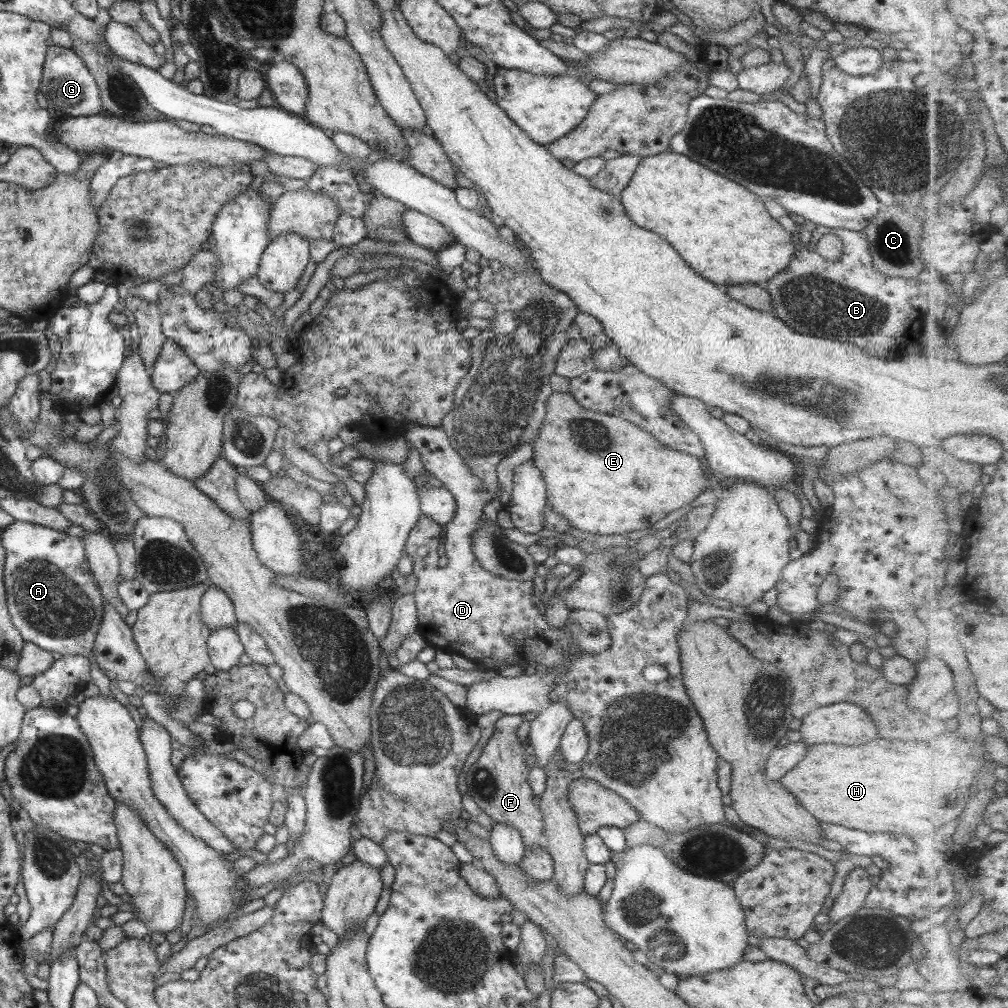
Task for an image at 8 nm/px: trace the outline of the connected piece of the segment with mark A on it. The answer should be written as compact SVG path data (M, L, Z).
M14 521L12 524L4 527L2 538L6 538L6 550L10 550L10 558L6 558L6 590L10 590L10 614L14 614L14 626L18 626L18 630L22 630L22 638L36 644L40 648L55 654L57 657L61 655L84 655L89 658L93 654L94 643L102 625L104 618L104 598L97 586L96 580L86 558L86 548L84 548L84 540L81 537L76 537L66 532L52 530L50 527L35 525L30 522Z

